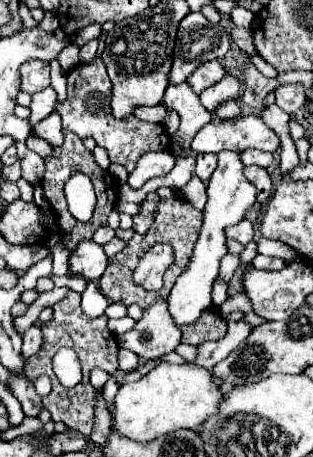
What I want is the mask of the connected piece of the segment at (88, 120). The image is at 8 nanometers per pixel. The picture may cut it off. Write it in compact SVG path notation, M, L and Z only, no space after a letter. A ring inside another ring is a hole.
M95 57L91 63L77 65L67 73L67 99L55 105L55 113L63 119L63 129L73 131L77 137L93 137L99 147L105 147L111 163L123 165L127 171L137 167L141 155L149 151L167 151L171 145L171 137L163 125L141 123L133 119L115 119L111 113L111 81L101 57Z

